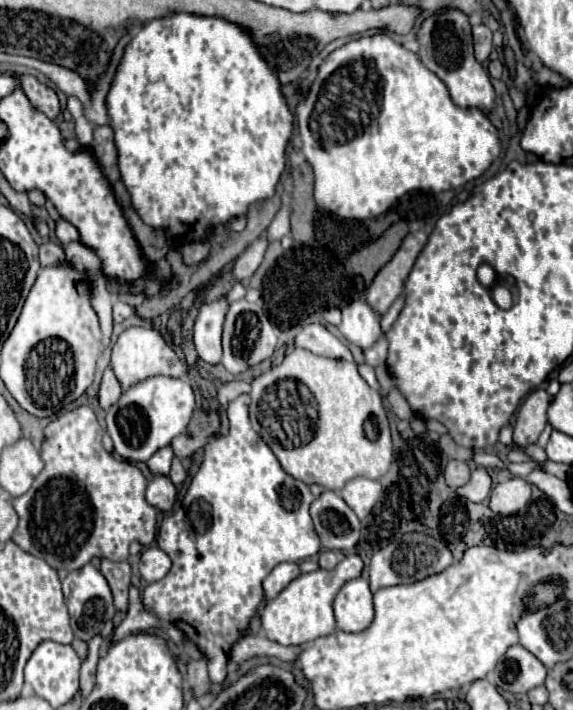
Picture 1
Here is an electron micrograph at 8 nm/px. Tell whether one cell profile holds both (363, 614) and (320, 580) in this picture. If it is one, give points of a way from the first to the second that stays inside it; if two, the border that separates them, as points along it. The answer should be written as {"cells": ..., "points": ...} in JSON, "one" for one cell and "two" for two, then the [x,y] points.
{"cells":"two","points":[[336,630],[336,619],[333,611],[334,598],[347,581],[352,581],[364,575]]}

